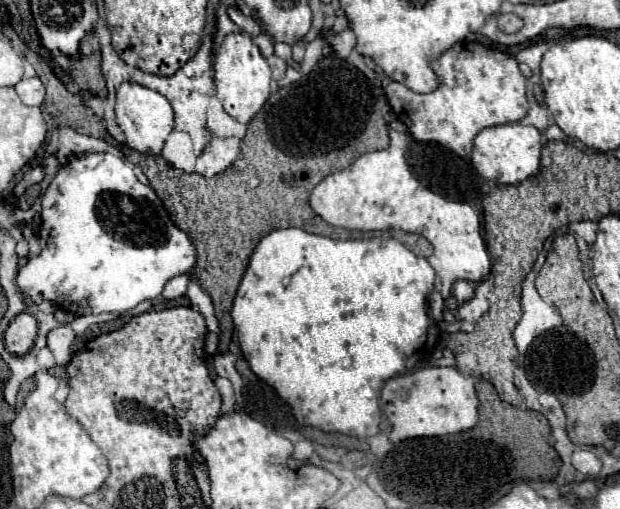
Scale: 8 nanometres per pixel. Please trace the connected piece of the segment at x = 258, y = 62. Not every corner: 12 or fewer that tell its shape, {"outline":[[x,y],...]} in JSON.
{"outline":[[227,35],[213,63],[217,99],[249,123],[271,69],[249,35]]}

